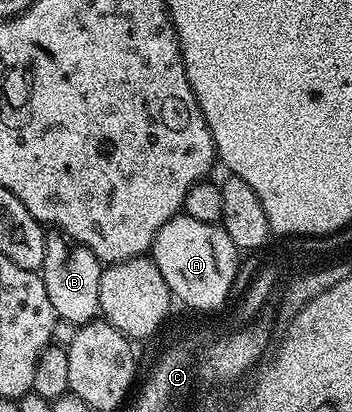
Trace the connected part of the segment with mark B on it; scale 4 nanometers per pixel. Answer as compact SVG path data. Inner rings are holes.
M49 233L45 236L43 249L43 265L40 277L43 285L47 285L47 298L55 309L58 320L65 319L72 325L92 323L98 318L101 306L99 305L99 281L103 264L100 259L91 253L89 247L71 245L70 240L60 233Z

